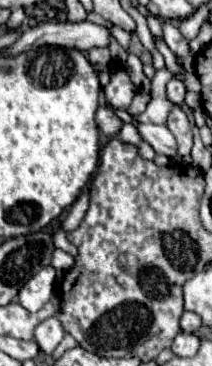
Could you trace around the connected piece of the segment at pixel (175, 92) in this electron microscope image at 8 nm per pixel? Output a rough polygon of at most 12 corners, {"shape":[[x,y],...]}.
{"shape":[[178,79],[166,85],[168,101],[180,105],[186,95],[186,87]]}

